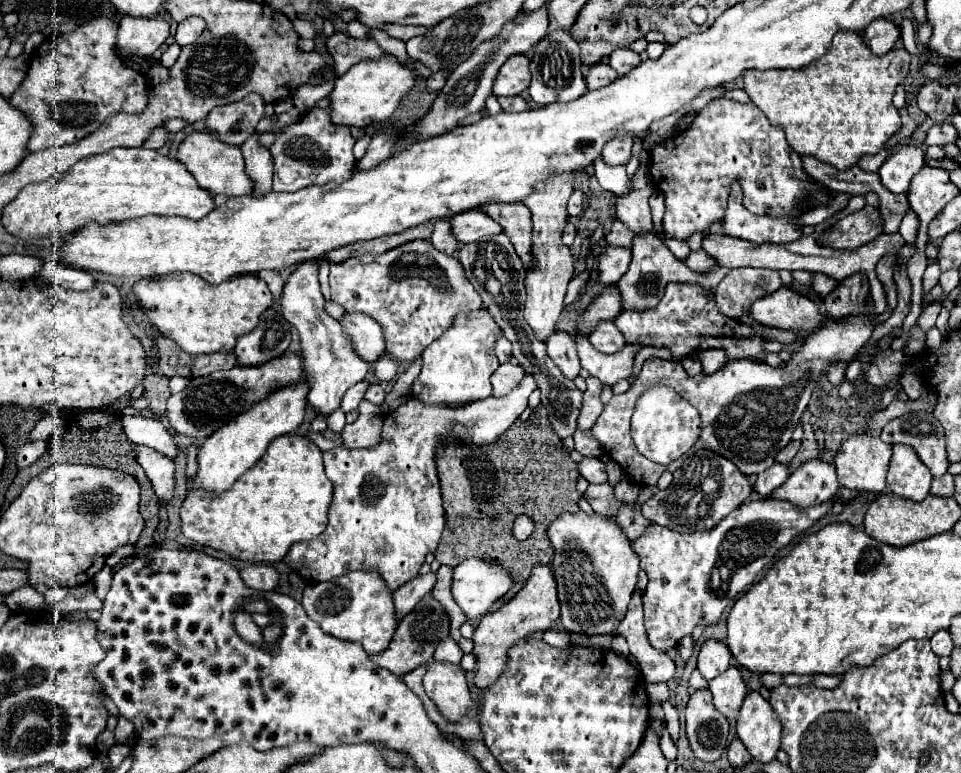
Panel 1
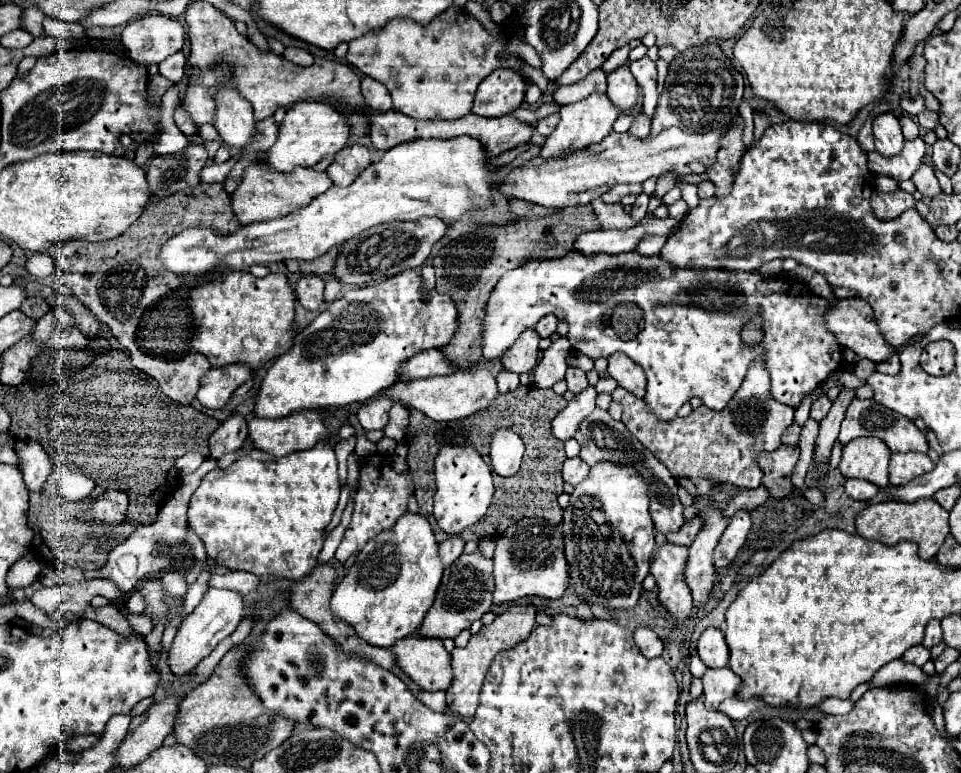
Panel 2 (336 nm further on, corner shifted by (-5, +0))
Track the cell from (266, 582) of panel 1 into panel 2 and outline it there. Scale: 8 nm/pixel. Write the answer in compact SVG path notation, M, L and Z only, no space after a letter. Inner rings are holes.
M210 588L204 594L202 602L184 620L184 624L174 636L174 642L170 648L170 660L168 660L170 670L176 676L184 676L190 670L194 670L202 658L206 658L226 636L230 636L238 628L242 614L244 614L244 594L228 588Z

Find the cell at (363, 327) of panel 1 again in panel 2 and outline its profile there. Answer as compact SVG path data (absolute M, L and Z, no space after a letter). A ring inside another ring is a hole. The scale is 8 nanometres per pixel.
M302 276L296 284L296 296L306 310L318 310L324 304L324 286L320 276Z

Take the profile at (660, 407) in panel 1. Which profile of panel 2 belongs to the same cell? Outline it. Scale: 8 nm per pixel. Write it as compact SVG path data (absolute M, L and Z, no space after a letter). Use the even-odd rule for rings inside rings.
M572 250L568 256L558 260L530 260L500 278L490 294L482 320L482 358L492 362L500 360L522 330L536 326L544 314L552 312L558 320L568 320L568 338L574 350L590 356L592 360L608 358L620 350L642 366L648 380L644 402L660 420L674 420L678 408L692 396L700 398L708 408L724 408L740 388L750 364L758 356L766 356L772 396L796 408L802 396L834 374L834 370L842 368L842 346L838 346L836 338L824 328L820 318L826 304L828 302L814 296L806 284L788 276L762 278L758 272L674 268L672 264L660 260L660 256L640 256L634 250L622 254L582 254ZM758 308L764 314L766 338L762 348L752 350L740 342L738 330L758 312Z

